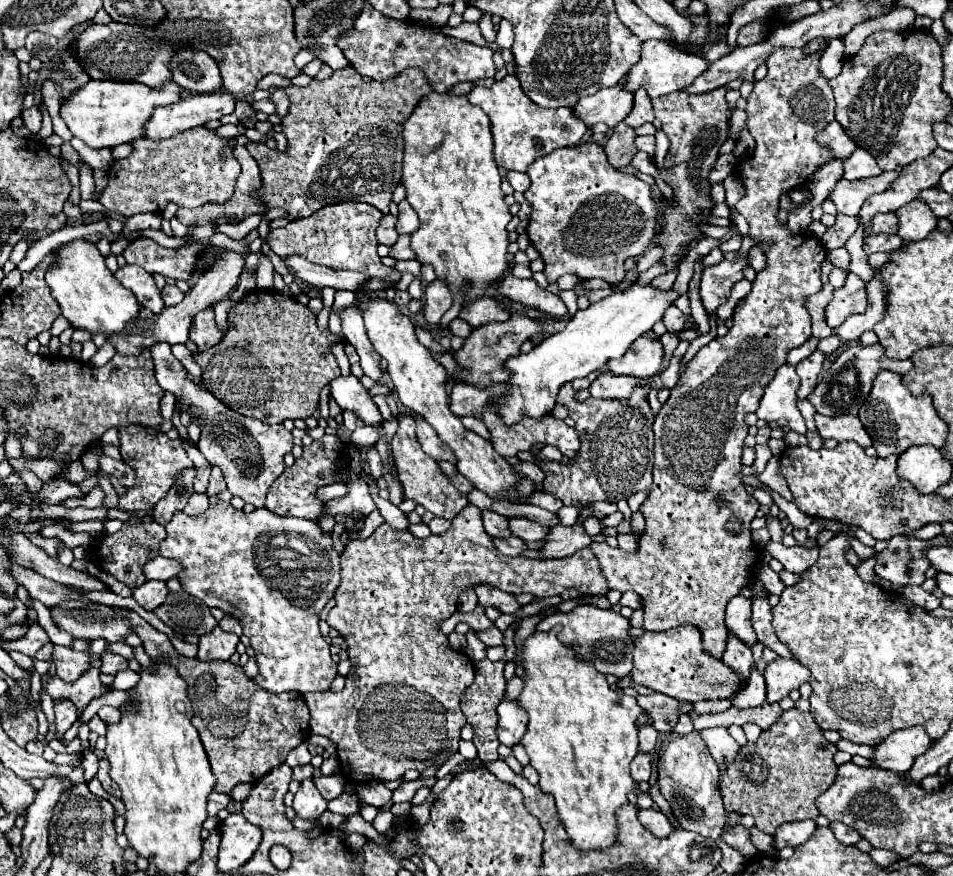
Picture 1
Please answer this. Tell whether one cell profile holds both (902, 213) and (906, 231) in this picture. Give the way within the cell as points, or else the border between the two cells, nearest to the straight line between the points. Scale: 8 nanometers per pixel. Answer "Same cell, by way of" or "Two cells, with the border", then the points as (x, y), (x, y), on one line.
Same cell, by way of (903, 222)

